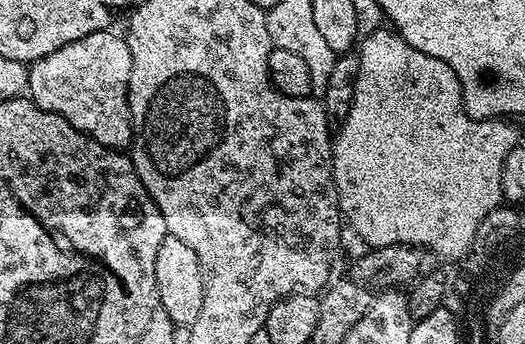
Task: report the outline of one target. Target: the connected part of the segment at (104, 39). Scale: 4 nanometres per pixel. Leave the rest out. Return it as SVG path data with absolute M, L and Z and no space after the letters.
M115 30L90 33L73 43L62 45L54 53L37 59L28 67L27 94L33 103L55 115L61 115L74 129L86 133L103 147L124 149L132 142L132 118L128 104L128 82L132 72L132 58L128 40L123 34L115 35Z

